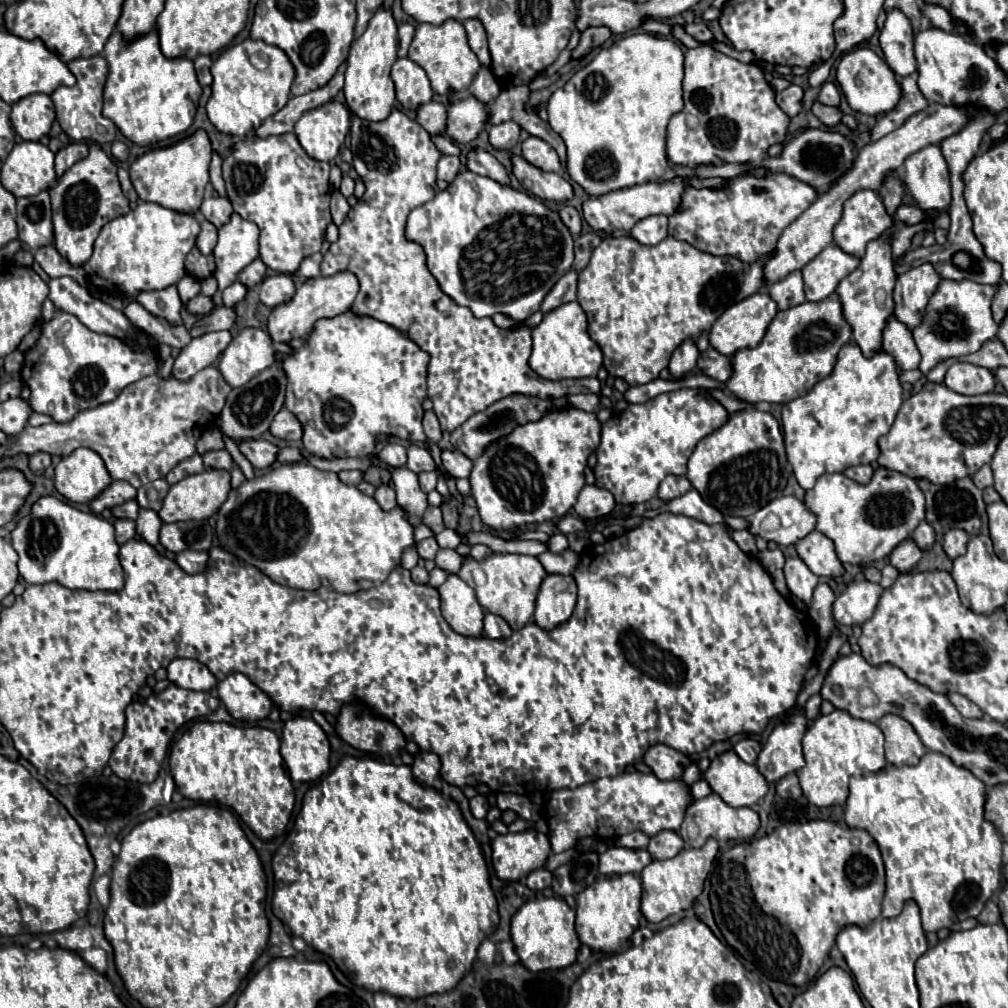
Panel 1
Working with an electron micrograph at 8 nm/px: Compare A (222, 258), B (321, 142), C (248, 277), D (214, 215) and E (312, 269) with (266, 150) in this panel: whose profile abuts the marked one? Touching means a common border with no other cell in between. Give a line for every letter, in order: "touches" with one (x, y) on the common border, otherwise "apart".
A: touches (255, 224)
B: touches (307, 153)
C: touches (264, 263)
D: touches (230, 202)
E: touches (305, 258)

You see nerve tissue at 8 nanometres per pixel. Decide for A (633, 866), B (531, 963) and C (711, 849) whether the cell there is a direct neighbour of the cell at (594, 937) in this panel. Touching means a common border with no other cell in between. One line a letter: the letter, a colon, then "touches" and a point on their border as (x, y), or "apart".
A: touches (619, 874)
B: touches (575, 929)
C: touches (640, 896)

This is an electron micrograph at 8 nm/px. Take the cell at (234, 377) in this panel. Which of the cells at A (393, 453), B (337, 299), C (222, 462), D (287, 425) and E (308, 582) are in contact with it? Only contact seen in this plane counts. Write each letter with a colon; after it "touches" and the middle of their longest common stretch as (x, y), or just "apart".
A: apart
B: touches (270, 336)
C: apart
D: apart
E: apart

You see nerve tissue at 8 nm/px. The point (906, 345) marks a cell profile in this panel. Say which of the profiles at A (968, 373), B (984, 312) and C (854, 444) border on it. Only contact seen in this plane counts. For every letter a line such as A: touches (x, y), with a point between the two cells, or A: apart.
A: apart
B: touches (917, 348)
C: touches (893, 358)

